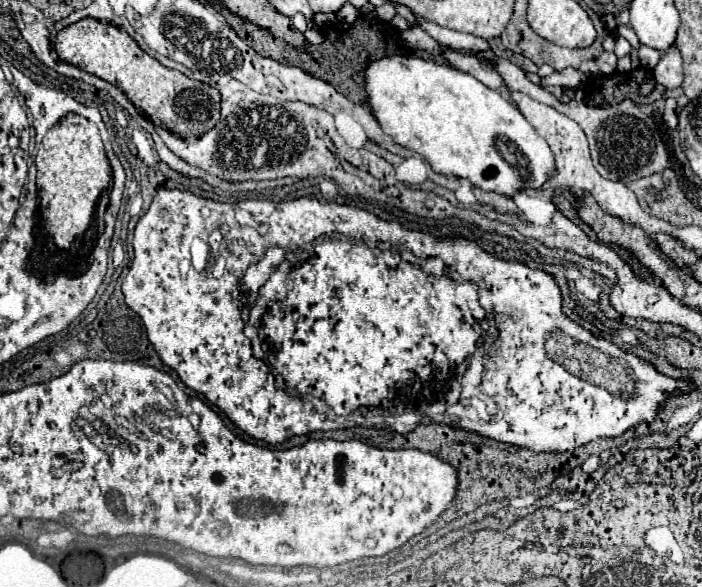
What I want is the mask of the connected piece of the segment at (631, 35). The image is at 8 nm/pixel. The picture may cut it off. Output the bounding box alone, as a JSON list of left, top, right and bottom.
[616,24,640,48]

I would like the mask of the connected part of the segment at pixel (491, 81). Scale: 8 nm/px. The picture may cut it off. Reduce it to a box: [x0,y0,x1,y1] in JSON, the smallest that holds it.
[442,46,504,88]

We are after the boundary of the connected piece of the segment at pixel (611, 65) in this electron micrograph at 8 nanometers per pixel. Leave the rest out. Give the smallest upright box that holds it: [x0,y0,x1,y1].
[596,52,616,76]

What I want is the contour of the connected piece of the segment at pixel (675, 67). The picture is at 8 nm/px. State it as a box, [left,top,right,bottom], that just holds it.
[652,46,682,88]

